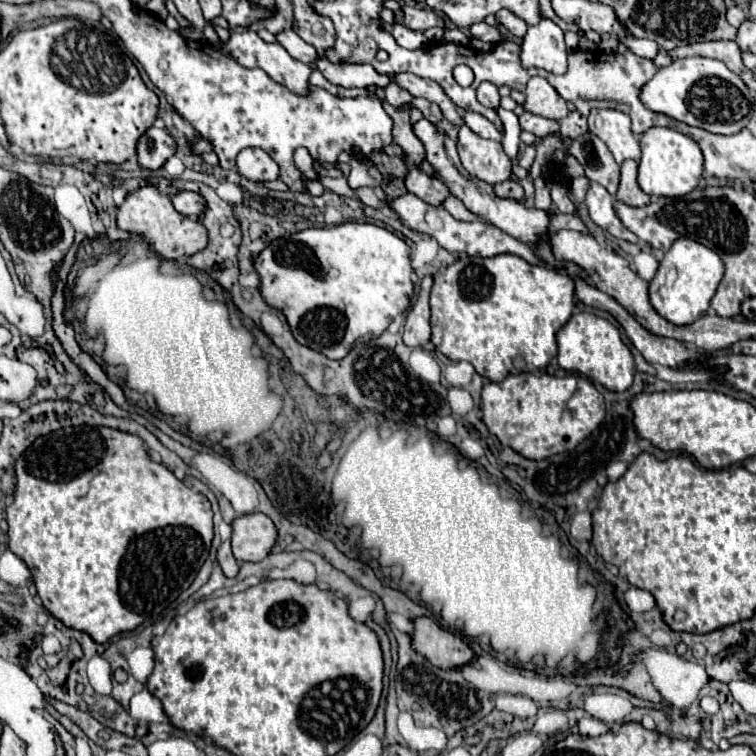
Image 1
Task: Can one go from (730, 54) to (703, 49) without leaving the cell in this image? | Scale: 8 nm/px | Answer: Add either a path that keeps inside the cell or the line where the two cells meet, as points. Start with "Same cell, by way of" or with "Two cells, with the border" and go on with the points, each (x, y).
Same cell, by way of (719, 48)

